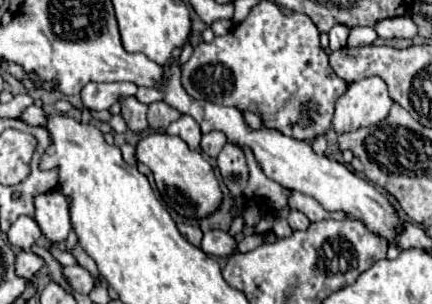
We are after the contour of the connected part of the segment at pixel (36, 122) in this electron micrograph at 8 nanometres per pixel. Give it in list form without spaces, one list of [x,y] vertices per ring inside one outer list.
[[[29,106],[29,108],[23,112],[21,120],[27,122],[27,124],[31,124],[31,126],[43,126],[43,124],[47,122],[45,112],[43,112],[41,108],[37,108],[37,106]]]

